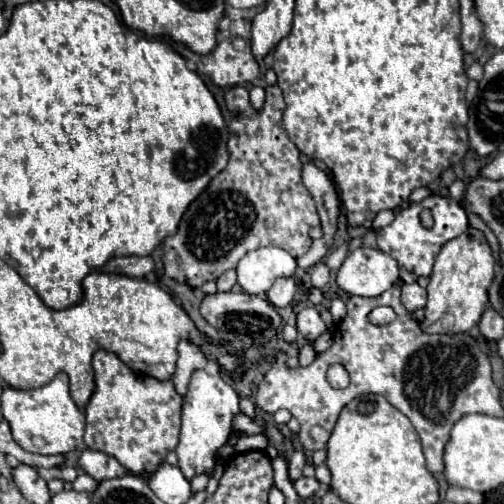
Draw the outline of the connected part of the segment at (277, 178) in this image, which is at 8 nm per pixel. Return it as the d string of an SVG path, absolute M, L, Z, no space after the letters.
M233 86L225 94L225 104L239 114L227 128L227 168L189 204L177 232L163 240L167 276L191 288L217 280L225 270L235 268L247 252L261 246L277 246L299 258L311 246L309 230L319 224L315 202L301 182L301 152L283 130L285 100L281 90L267 86L263 110L253 110L247 88Z

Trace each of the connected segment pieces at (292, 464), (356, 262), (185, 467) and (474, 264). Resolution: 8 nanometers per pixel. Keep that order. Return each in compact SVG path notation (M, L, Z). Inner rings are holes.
M293 452L291 460L289 460L289 480L291 482L295 482L295 480L299 480L303 476L301 474L303 466L305 466L305 454L303 452Z
M361 246L345 258L335 280L345 294L373 298L399 280L399 266L385 252Z
M195 370L191 382L187 386L187 394L183 396L183 424L181 424L181 438L177 446L179 468L187 480L197 474L213 474L215 472L215 452L221 448L229 434L233 416L239 412L239 396L223 380L223 376L211 376L205 370Z
M469 228L467 234L449 240L433 266L431 282L427 286L427 304L425 304L425 320L421 322L421 330L427 334L457 334L469 332L481 318L487 308L487 288L493 280L495 258L481 230Z

